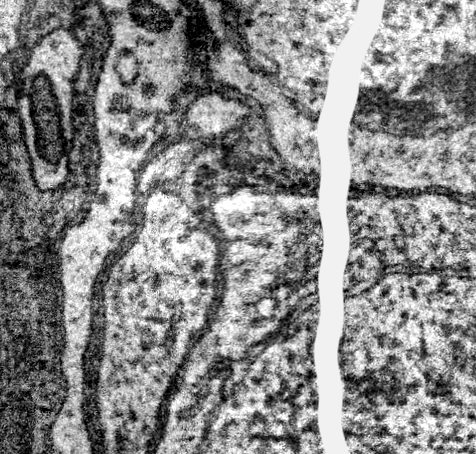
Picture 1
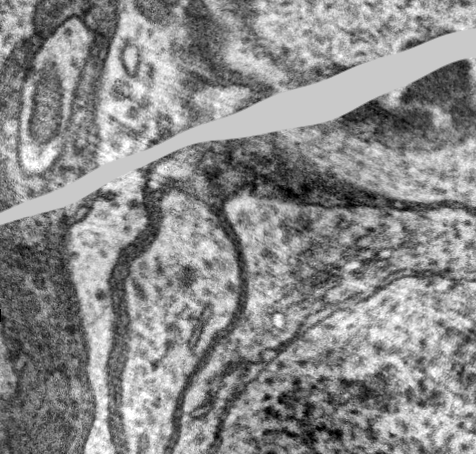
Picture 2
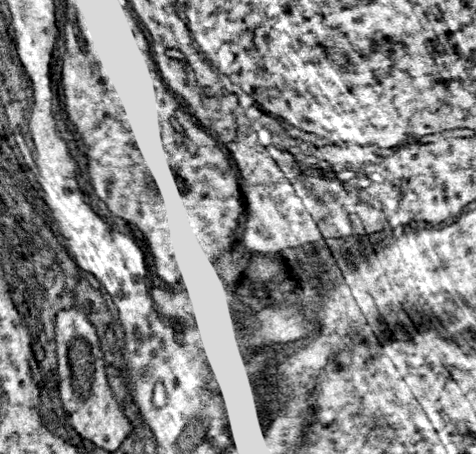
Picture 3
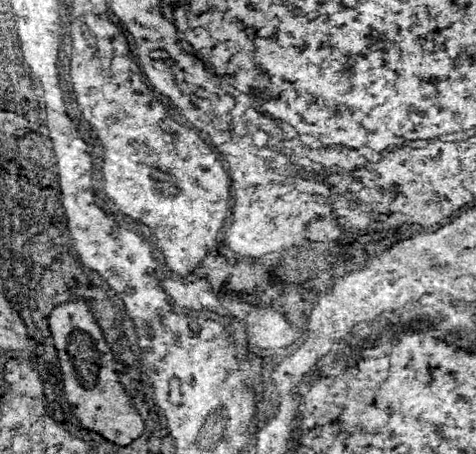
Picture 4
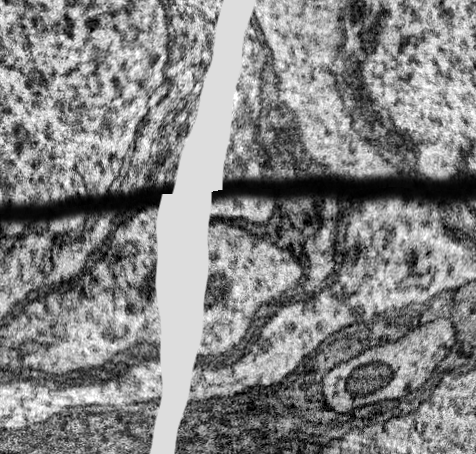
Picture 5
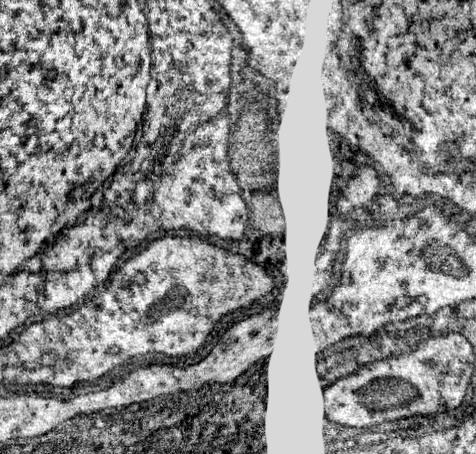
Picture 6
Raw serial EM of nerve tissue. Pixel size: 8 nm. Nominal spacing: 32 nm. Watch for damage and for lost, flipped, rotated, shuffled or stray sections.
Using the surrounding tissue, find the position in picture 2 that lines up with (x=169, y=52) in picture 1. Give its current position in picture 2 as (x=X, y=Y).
(x=167, y=40)

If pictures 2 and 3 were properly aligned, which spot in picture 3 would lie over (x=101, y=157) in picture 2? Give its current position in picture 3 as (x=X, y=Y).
(x=123, y=318)

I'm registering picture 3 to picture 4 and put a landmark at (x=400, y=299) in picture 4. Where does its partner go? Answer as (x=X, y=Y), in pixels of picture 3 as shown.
(x=407, y=300)

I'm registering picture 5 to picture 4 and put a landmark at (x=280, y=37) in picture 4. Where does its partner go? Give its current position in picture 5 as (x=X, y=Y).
(x=38, y=176)

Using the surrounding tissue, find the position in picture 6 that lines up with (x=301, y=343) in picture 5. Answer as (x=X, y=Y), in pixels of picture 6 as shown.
(x=261, y=348)

